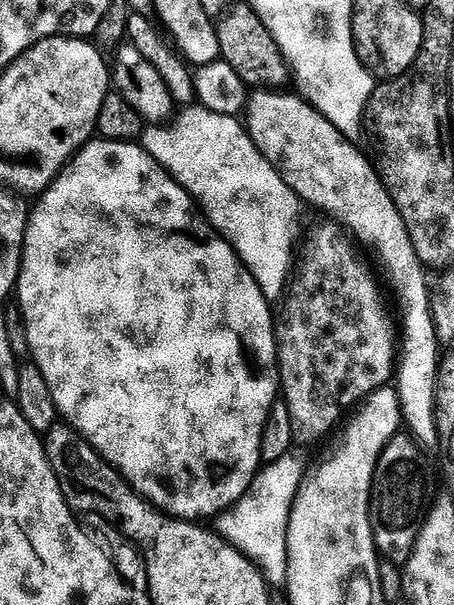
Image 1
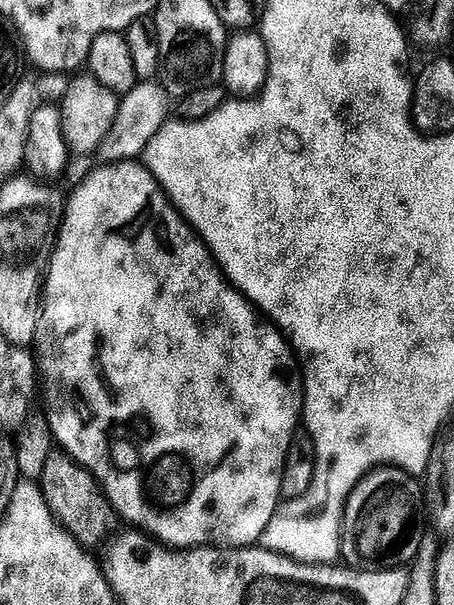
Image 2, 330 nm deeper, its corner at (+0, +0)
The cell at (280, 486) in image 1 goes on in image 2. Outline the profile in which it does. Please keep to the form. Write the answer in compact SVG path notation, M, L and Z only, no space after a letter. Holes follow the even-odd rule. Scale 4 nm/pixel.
M310 482L304 498L300 502L294 503L286 500L276 509L266 531L264 531L262 537L263 547L280 555L288 556L293 560L298 560L300 563L335 563L342 554L343 527L341 524L343 523L343 518L344 508L332 508L332 496L320 496L320 500L316 500L316 486ZM320 511L324 515L322 518L323 526L317 526L313 518L308 516L311 512Z

